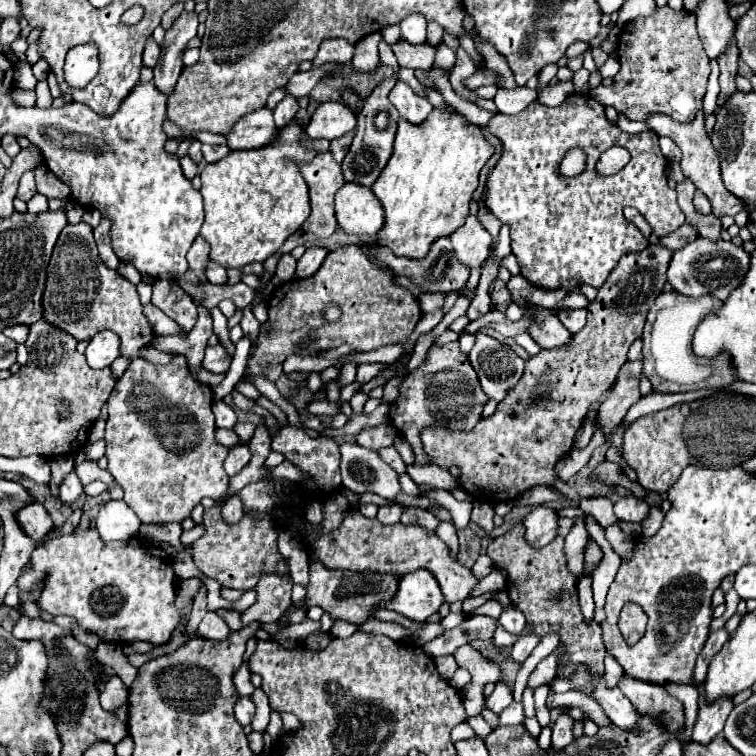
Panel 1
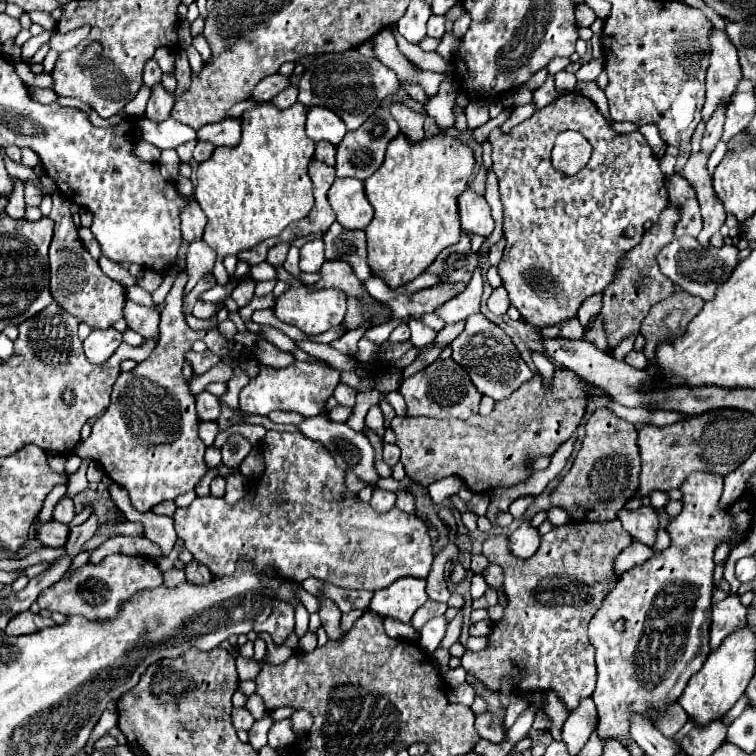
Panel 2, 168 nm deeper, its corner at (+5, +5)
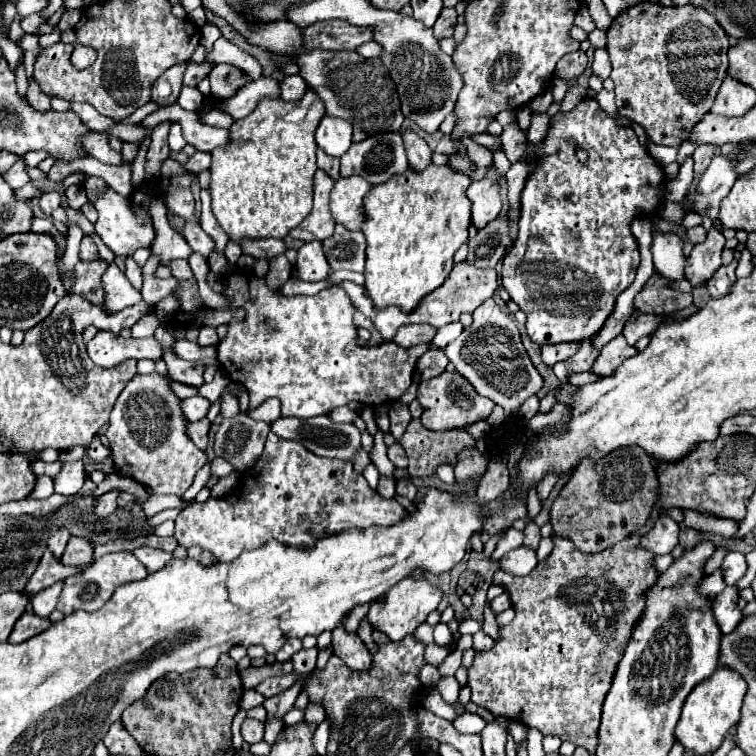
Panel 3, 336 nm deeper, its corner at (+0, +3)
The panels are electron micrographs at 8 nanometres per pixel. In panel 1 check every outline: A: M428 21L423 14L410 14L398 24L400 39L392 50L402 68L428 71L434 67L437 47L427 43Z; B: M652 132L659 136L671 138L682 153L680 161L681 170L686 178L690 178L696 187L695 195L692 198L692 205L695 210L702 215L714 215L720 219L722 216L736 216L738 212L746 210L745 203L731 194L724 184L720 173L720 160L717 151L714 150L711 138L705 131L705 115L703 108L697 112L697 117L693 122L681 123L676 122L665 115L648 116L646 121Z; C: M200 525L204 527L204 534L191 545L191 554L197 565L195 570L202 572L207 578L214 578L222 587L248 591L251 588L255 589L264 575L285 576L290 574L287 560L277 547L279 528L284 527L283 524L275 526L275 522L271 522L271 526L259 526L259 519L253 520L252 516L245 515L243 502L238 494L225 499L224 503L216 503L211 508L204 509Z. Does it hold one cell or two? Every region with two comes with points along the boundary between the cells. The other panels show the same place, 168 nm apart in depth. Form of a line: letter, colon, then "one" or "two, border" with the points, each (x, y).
A: two, border (401, 38), (412, 44), (426, 43)
B: two, border (696, 191), (699, 190), (708, 200), (711, 213)
C: two, border (222, 503), (221, 517), (227, 523), (234, 523), (245, 515)

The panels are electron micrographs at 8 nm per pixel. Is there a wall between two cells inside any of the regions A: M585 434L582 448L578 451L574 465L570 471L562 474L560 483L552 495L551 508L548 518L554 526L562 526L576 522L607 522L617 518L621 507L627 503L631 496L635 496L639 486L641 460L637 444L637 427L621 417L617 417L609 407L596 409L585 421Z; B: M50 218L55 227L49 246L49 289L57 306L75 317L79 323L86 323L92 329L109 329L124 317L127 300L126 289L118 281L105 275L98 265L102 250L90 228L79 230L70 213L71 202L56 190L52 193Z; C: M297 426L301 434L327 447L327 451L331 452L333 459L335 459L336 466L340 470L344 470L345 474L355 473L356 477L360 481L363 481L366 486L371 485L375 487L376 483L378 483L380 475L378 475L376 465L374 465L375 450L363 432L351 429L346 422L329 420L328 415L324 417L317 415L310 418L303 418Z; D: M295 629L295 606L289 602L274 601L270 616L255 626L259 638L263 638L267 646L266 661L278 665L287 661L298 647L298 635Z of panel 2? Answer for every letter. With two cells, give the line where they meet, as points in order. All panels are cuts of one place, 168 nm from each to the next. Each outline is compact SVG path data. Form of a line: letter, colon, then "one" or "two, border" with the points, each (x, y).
A: two, border (551, 506), (561, 506), (567, 512), (572, 522)
B: two, border (79, 230), (78, 236), (83, 245), (89, 254), (97, 260)
C: one
D: two, border (258, 632), (264, 631), (278, 644), (283, 642), (293, 632)

